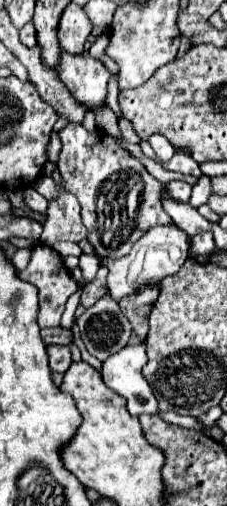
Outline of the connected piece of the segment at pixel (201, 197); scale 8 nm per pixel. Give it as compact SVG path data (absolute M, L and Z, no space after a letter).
M201 175L201 177L197 179L197 183L193 185L193 193L191 193L191 201L189 201L189 203L191 203L193 207L199 207L199 205L207 203L209 195L211 195L211 177Z

